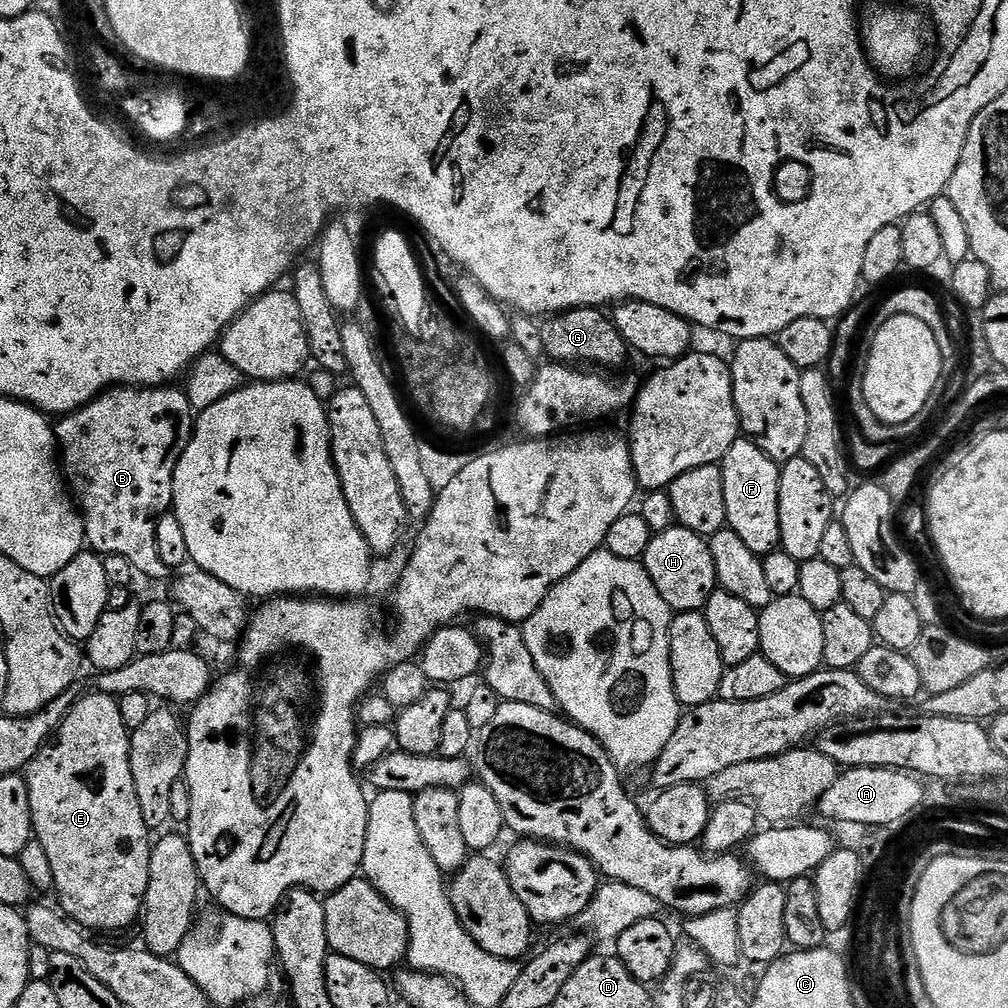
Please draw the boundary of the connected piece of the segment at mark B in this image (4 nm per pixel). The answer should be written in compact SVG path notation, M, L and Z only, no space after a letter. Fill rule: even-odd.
M117 386L90 401L85 408L59 417L54 427L62 475L67 487L74 493L78 511L84 518L87 547L101 557L117 555L126 558L137 577L164 580L170 576L166 562L162 562L162 557L158 555L158 522L172 508L172 479L176 463L192 440L194 413L187 391L180 389L179 392L176 386Z

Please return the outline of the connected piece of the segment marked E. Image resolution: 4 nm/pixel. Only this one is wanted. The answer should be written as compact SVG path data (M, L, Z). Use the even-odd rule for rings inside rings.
M89 691L89 696L86 694L81 695L79 700L72 709L66 714L64 720L61 722L59 728L56 729L54 735L51 737L50 742L46 743L40 752L37 753L35 758L30 761L26 767L26 779L28 781L28 789L30 790L30 814L32 815L32 830L34 833L34 839L40 843L42 850L46 850L48 855L50 866L54 869L54 896L57 896L58 907L65 916L74 924L80 925L81 928L93 933L101 934L100 932L120 932L123 928L128 928L132 923L139 921L142 916L142 909L144 907L144 899L146 898L146 890L150 886L150 858L152 857L152 845L154 843L153 833L150 831L146 824L146 820L142 816L142 808L139 805L138 793L135 790L134 776L131 774L131 735L125 722L122 720L122 713L119 709L119 699L115 696L107 696L105 693L96 691Z

